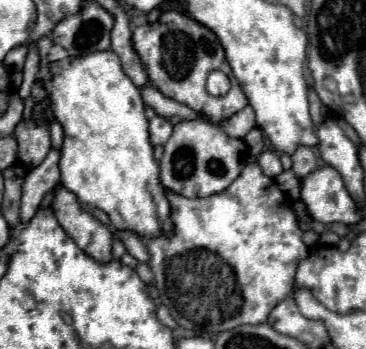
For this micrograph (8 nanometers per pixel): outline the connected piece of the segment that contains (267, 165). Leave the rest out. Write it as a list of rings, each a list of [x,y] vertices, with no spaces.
[[[262,152],[262,154],[258,156],[258,164],[260,164],[262,172],[264,172],[266,176],[270,176],[270,178],[276,178],[276,176],[282,172],[280,158],[278,158],[278,154],[274,154],[274,152]]]

